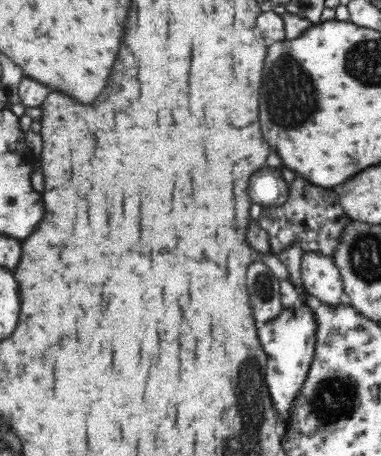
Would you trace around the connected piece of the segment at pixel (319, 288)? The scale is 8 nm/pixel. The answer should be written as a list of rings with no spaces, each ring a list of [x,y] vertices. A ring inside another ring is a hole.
[[[303,251],[300,267],[303,286],[310,295],[332,307],[346,301],[342,277],[331,256]]]

